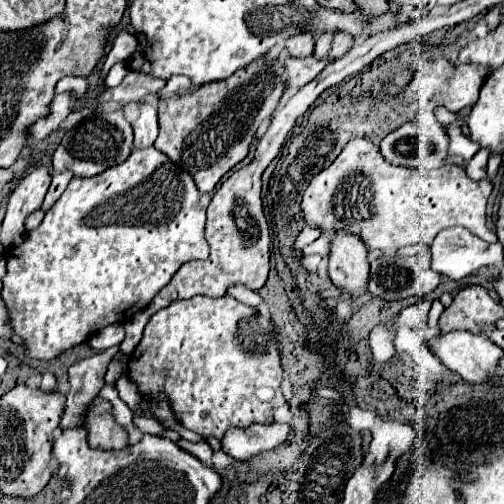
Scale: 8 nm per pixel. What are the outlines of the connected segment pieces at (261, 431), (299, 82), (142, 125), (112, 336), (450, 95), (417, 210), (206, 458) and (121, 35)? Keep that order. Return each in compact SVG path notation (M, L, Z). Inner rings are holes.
M281 423L249 425L245 429L229 429L221 445L223 445L223 451L233 459L247 461L255 455L261 455L265 451L277 449L279 445L287 443L289 435L291 435L289 425L281 425Z
M313 55L305 59L285 61L285 91L299 91L303 85L313 81L329 61L319 61Z
M149 101L141 105L141 113L137 121L133 123L135 131L135 149L145 149L151 147L157 139L157 107Z
M109 325L105 329L101 329L99 333L95 333L89 341L89 345L95 349L95 351L101 351L101 349L109 349L113 345L119 345L125 337L125 329L123 325Z
M439 59L435 63L425 61L413 75L413 81L407 85L407 89L403 91L403 103L409 101L419 101L419 99L429 99L435 105L443 105L449 111L457 113L459 109L463 109L465 105L475 105L477 97L479 97L479 89L483 85L483 79L487 77L487 69L481 65L461 65L455 67L453 63Z
M357 137L345 145L345 149L327 169L323 169L319 175L311 179L309 187L303 193L301 211L303 211L305 225L321 229L331 239L337 233L357 235L361 241L365 241L367 249L385 251L385 249L393 249L393 247L399 249L399 247L417 245L417 243L431 245L433 237L439 231L453 225L461 225L485 241L497 241L495 231L487 227L487 199L491 195L491 189L493 185L489 179L473 181L459 165L447 165L431 171L391 165L381 157L379 147L375 147L367 137Z
M181 439L179 445L181 445L185 451L193 453L195 457L199 457L199 461L203 461L207 467L213 467L213 449L209 447L209 443L205 443L205 441L203 441L203 443L191 443L191 441Z
M121 29L115 33L113 45L106 55L106 60L102 67L102 79L105 79L109 69L117 62L123 59L129 59L137 47L137 39L133 33L129 33L127 29Z

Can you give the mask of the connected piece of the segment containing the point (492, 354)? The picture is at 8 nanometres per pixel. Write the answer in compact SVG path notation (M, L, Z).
M451 331L447 335L437 335L437 337L431 337L427 341L429 349L455 373L459 373L463 379L471 381L471 383L477 383L477 385L487 385L487 383L493 383L497 379L497 375L493 373L499 365L499 361L503 359L503 353L501 349L491 343L489 339L485 339L483 335L473 335L469 331Z

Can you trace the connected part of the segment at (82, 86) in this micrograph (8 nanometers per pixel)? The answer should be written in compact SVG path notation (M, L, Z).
M66 76L59 80L55 91L57 93L70 92L75 97L84 96L89 89L88 81L83 77Z

